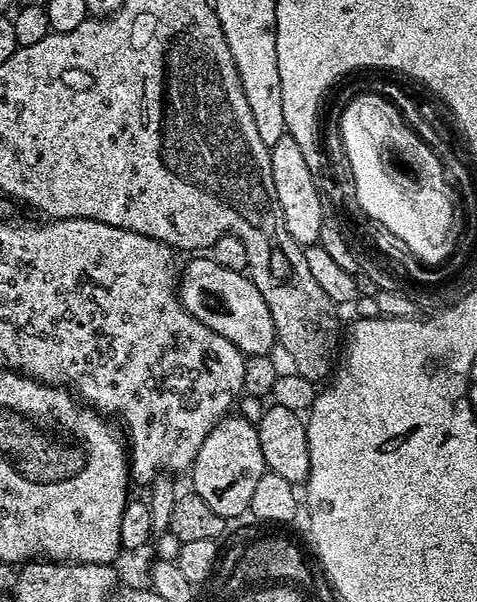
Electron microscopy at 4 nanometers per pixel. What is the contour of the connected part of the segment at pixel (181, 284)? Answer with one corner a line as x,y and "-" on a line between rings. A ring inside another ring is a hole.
200,254
188,265
183,265
182,275
178,280
178,295
182,306
202,326
210,326
214,334
222,334
245,357
269,355
272,347
278,344
274,330
274,318
270,318
270,306
266,306
266,298
252,284
245,273
226,270
226,266
218,266
207,255

